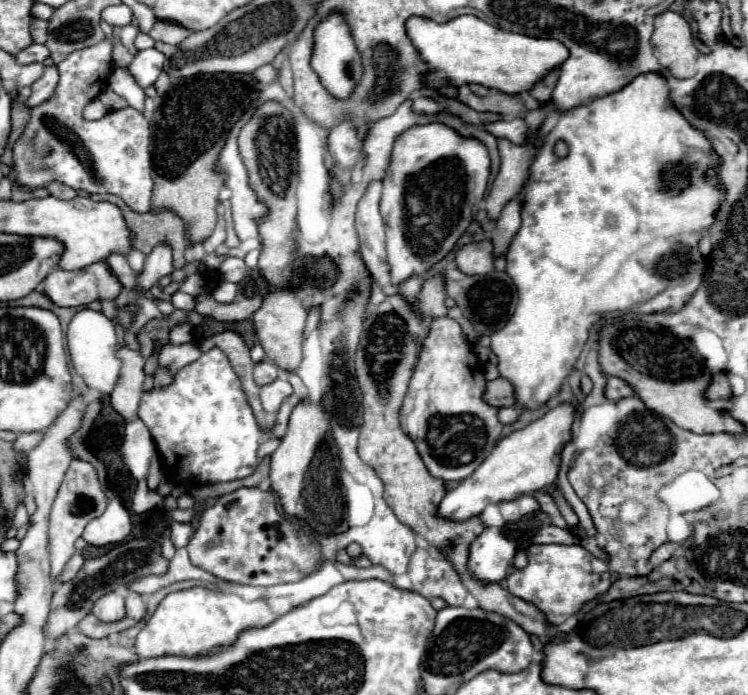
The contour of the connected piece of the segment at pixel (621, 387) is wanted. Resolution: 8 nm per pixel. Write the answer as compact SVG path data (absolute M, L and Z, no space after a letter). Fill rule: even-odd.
M610 378L606 384L606 398L610 398L610 400L620 400L620 398L626 398L632 394L634 392L630 392L630 384L626 384L624 380Z

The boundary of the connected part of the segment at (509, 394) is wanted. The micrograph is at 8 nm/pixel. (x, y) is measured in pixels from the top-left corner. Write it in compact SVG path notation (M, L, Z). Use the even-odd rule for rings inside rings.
M496 378L492 382L488 382L488 392L486 392L486 402L492 406L514 406L516 402L516 394L514 394L514 386L504 380L504 378Z

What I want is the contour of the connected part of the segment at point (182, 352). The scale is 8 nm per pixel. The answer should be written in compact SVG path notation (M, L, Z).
M180 344L180 346L164 346L160 356L158 356L158 368L168 368L174 376L174 372L178 372L178 368L184 368L186 364L198 360L200 350L196 344Z

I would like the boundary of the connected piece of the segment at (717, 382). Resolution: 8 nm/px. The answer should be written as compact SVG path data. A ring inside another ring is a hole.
M724 372L712 376L712 384L706 390L706 398L714 406L722 406L722 400L730 400L732 398L732 386L730 386L728 376Z

